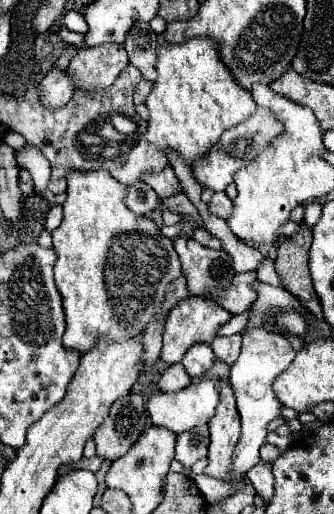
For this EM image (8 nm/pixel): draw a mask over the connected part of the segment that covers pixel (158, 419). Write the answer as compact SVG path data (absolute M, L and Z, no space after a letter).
M203 379L199 383L193 383L177 393L153 393L151 399L147 401L147 411L151 415L153 425L157 427L165 427L169 431L173 431L175 435L189 431L201 423L207 423L211 419L211 415L215 413L215 407L219 403L219 391L217 391L217 381L213 379Z

